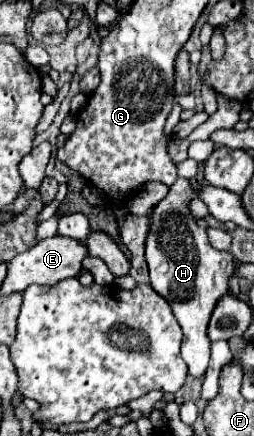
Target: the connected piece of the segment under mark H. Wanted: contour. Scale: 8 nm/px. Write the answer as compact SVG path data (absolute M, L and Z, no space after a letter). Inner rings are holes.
M177 179L169 193L151 209L151 227L145 239L145 259L151 287L167 299L183 329L181 357L189 367L189 375L203 377L211 355L207 323L217 301L225 295L225 291L229 291L235 261L229 251L217 251L209 245L205 219L195 219L191 213L193 199L197 199L197 187L189 179Z

